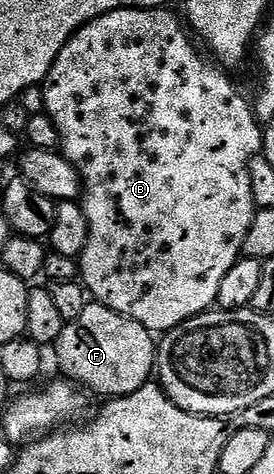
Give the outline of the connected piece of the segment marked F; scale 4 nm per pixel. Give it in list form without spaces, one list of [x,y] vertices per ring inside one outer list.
[[[88,302],[85,310],[75,320],[66,321],[53,345],[55,360],[64,377],[80,389],[88,388],[102,398],[128,396],[133,390],[141,390],[152,379],[157,368],[157,340],[153,333],[145,326],[117,314],[117,310],[109,310],[109,306]]]

